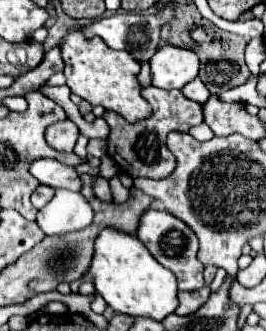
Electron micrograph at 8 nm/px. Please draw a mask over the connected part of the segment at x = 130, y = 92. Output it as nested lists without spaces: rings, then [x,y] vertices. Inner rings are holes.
[[[81,27],[69,29],[61,41],[61,53],[65,61],[65,77],[71,93],[83,97],[91,105],[103,105],[109,111],[121,113],[127,121],[145,119],[149,113],[147,101],[141,97],[141,87],[137,83],[139,63],[127,51],[111,49],[101,37],[87,39]]]

